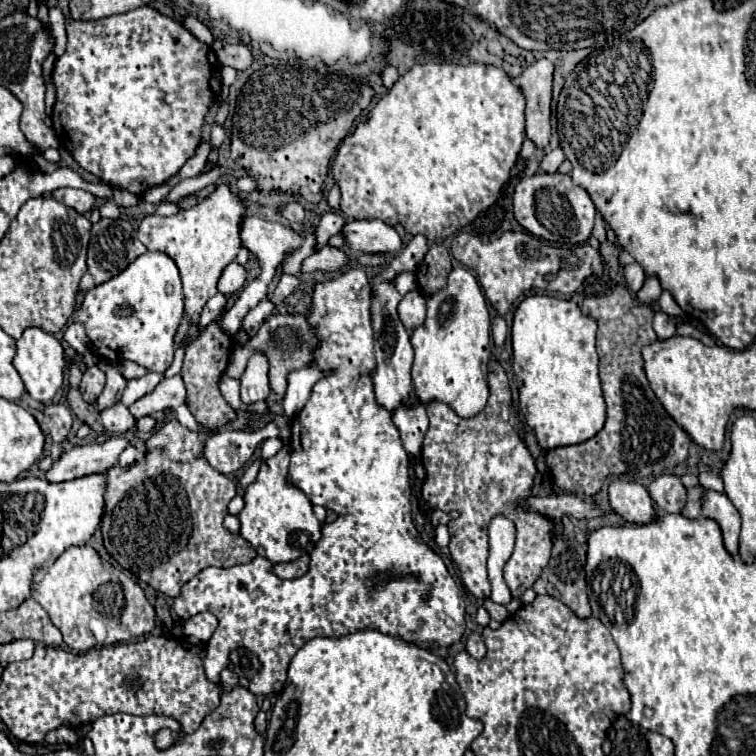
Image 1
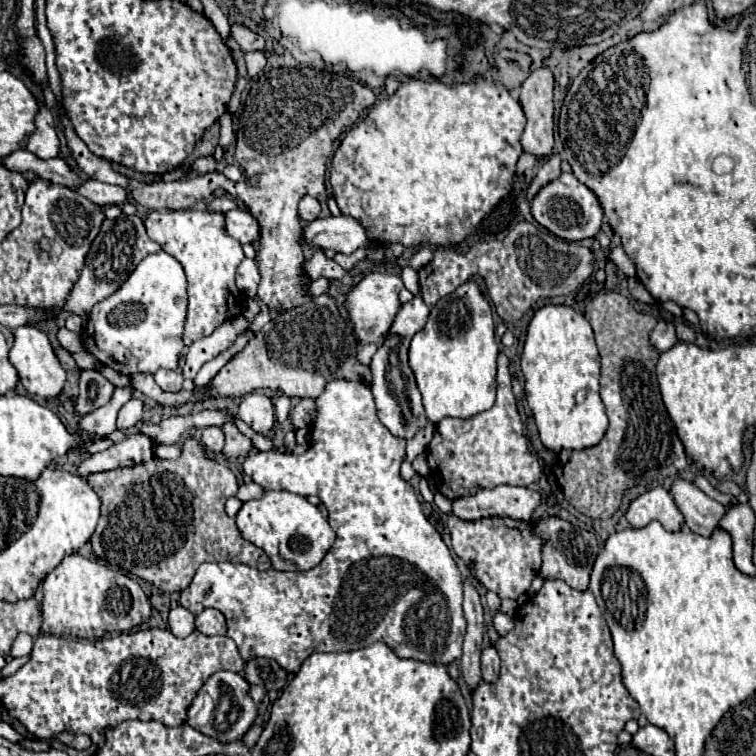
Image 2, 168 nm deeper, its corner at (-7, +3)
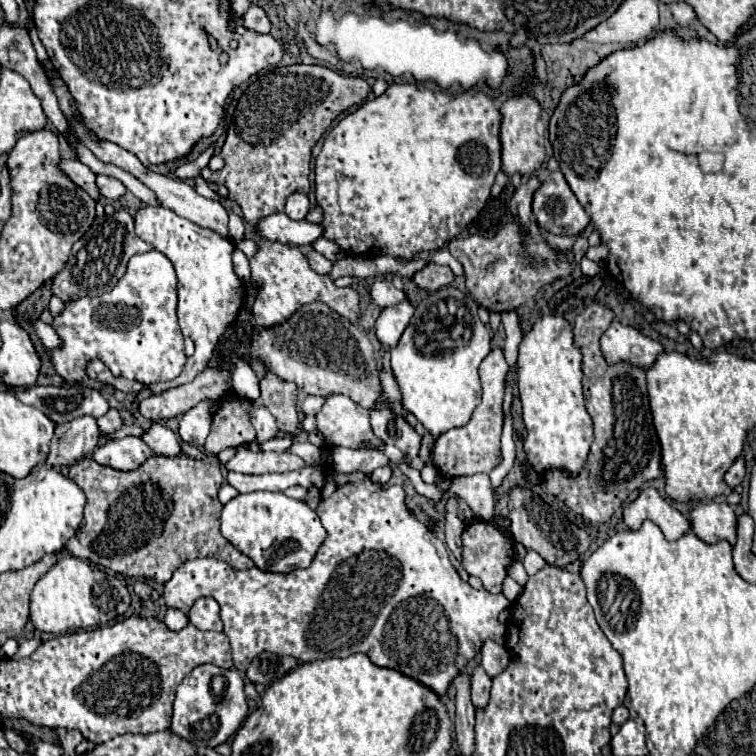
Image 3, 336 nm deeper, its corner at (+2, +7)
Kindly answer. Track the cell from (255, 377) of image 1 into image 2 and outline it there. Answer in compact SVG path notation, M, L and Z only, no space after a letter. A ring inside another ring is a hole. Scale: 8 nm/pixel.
M254 391L254 393L246 395L244 401L240 403L238 417L244 423L248 423L254 431L266 433L274 427L274 405L272 405L270 397Z

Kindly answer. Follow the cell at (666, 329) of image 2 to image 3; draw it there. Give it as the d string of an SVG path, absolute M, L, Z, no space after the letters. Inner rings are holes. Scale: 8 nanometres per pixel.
M613 321L609 329L601 335L601 353L607 365L627 361L635 367L649 369L657 361L657 357L663 353L663 345L643 335L635 327Z

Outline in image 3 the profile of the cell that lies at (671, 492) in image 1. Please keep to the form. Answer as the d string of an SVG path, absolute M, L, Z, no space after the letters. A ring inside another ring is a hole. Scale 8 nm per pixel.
M701 501L691 509L691 529L705 543L717 543L721 539L735 545L737 539L737 515L727 503Z

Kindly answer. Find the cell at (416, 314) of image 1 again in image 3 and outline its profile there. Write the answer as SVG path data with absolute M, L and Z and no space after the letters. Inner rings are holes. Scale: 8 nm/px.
M409 301L393 305L393 307L385 307L381 311L381 315L375 321L375 335L381 341L381 345L385 345L385 347L397 345L401 333L409 325L409 319L413 317L413 311L415 309Z

